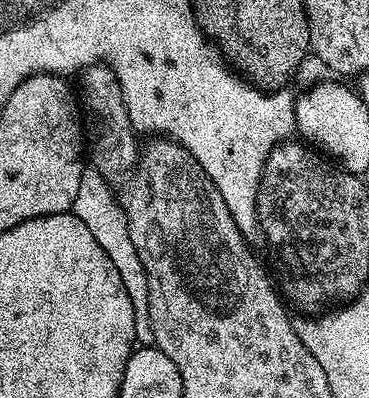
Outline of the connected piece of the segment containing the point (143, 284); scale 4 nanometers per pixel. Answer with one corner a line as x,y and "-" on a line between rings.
97,169
83,170
80,177
80,189
76,192
76,201
72,213
88,230
92,237
100,241
100,249
112,257
112,265
116,265
116,273
120,273
120,281
124,281
124,289
128,289
128,297
132,301
134,310
134,337
139,344
153,344
154,334
150,324
150,310
148,309
148,277
144,273
144,265
132,245
132,237
128,233
128,221
126,214
122,211
119,196
109,187
107,176

